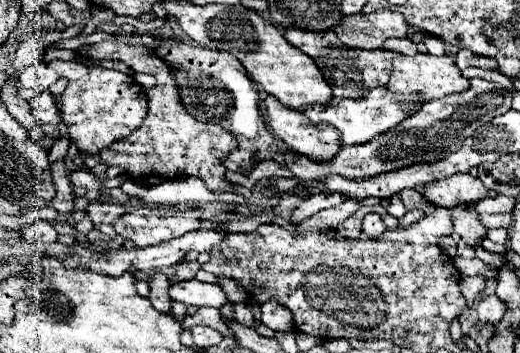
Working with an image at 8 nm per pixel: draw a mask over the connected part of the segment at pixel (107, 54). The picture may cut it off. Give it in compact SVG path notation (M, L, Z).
M121 41L95 43L93 47L89 47L89 57L93 57L95 61L119 59L127 63L133 71L149 73L157 79L157 85L147 91L149 113L143 125L127 139L115 141L107 149L103 149L99 153L101 161L105 161L107 165L121 163L121 169L125 165L125 169L129 171L129 179L145 187L159 185L163 181L177 177L191 177L191 175L201 177L211 191L231 191L235 187L225 179L225 167L221 165L221 161L233 149L237 149L237 139L225 129L221 129L219 125L199 123L187 113L187 109L179 101L179 91L173 83L173 73L169 73L169 69L163 65L161 59L149 55L149 49L143 45L129 45Z

